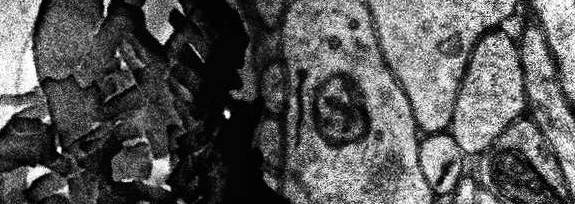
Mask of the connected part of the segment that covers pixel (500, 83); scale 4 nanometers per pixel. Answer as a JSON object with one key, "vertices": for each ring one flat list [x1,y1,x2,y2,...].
{"vertices":[[496,30,494,32,485,33,477,42,477,46,473,46,471,57,467,63,465,74,461,78,461,86,457,90,457,102,453,102,453,118,451,119,450,133,453,142,457,142,457,146,461,146,464,157,475,158,493,146,493,142,497,142,497,138,501,138,501,134,505,134,505,126,509,126,513,121,520,119,524,115,523,107,529,104,529,97,525,94,525,78,521,74,521,58,519,57,519,45,514,35,510,36,509,33,503,32,507,30]]}

